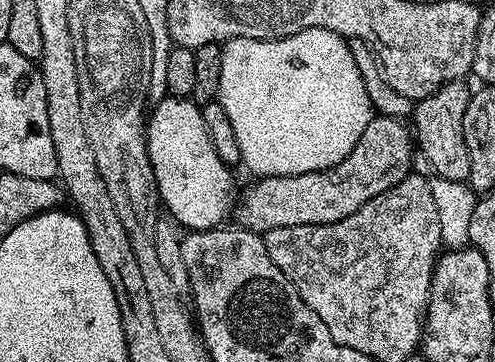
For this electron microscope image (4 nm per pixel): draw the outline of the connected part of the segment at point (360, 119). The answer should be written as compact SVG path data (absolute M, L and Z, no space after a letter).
M301 30L287 38L272 40L256 40L255 38L233 38L222 46L222 67L220 68L220 88L216 101L228 112L228 121L236 131L236 144L240 144L241 165L247 166L258 178L272 176L296 176L297 174L326 170L342 160L356 147L357 141L364 133L364 128L376 114L376 109L370 103L370 90L366 87L366 78L350 51L351 43L341 38L336 32L327 30Z

